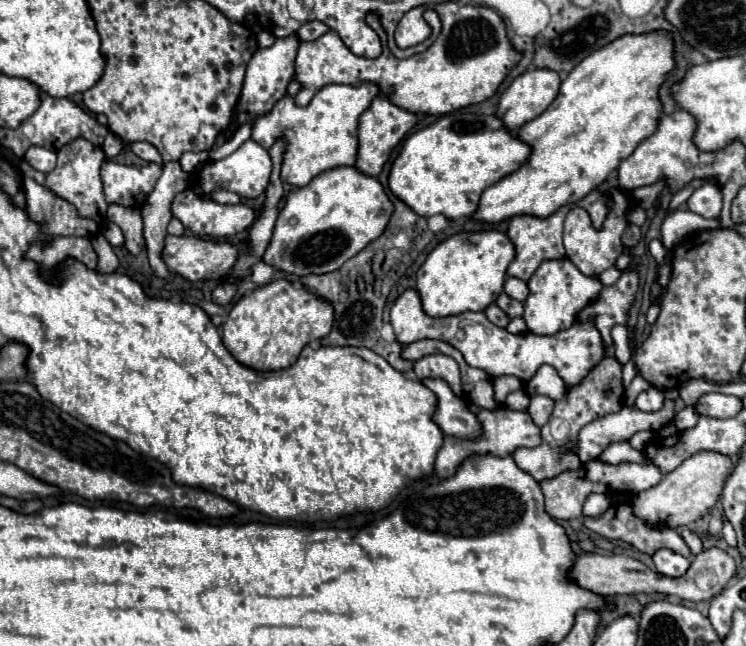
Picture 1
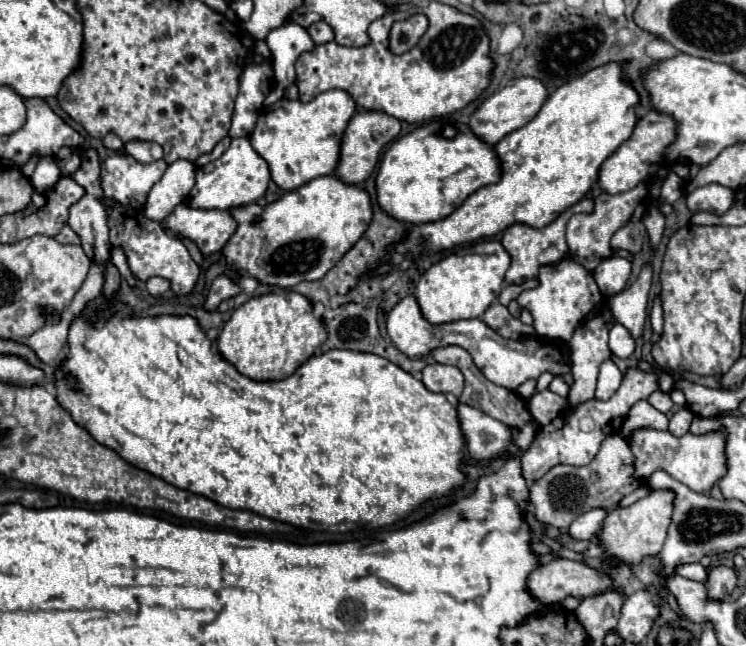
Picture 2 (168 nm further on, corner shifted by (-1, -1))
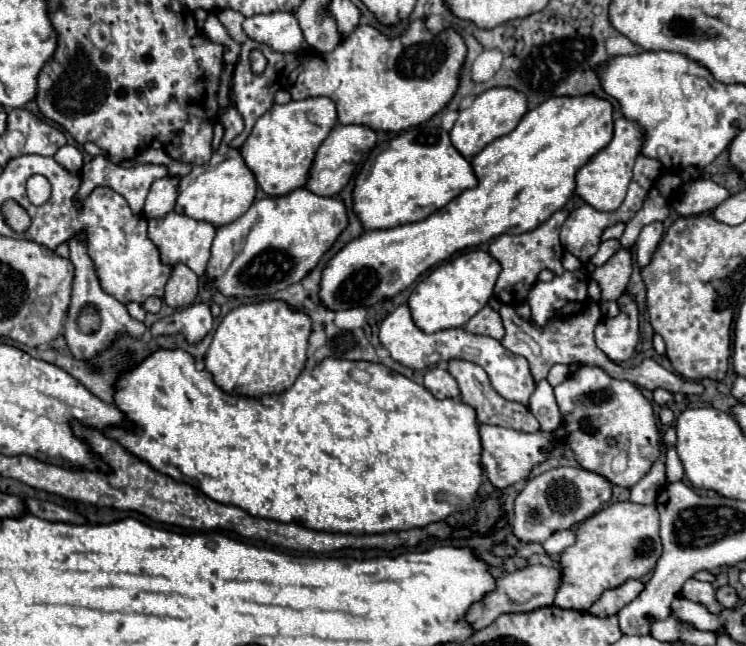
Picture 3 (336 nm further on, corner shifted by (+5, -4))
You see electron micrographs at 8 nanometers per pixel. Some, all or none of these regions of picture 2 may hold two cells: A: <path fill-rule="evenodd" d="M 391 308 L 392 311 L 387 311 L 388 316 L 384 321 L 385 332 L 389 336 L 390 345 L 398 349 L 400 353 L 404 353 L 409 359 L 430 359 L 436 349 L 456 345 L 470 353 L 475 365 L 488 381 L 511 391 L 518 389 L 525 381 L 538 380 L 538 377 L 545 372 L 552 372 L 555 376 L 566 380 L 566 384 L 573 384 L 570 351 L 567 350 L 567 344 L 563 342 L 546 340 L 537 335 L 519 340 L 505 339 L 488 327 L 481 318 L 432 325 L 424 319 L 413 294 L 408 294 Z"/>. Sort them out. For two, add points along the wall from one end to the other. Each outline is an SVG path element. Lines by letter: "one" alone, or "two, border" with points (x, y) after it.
A: one

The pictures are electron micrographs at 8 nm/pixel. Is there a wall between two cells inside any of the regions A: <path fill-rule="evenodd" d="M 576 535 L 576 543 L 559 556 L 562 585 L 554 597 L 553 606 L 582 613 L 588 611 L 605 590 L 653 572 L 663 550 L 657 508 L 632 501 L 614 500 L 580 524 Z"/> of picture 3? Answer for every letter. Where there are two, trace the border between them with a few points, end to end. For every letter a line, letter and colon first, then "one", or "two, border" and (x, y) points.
A: one

